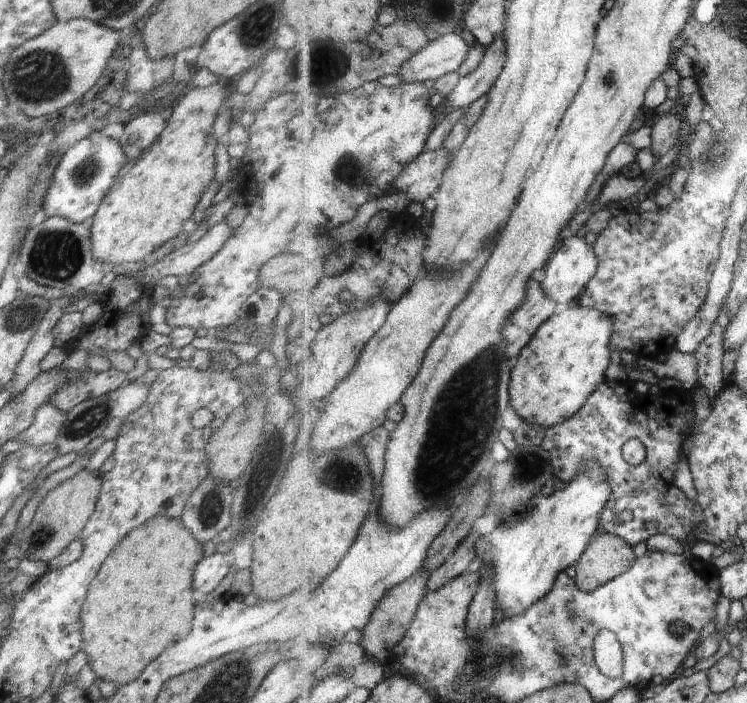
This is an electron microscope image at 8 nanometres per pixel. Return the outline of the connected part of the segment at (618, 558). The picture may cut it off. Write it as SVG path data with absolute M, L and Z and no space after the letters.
M600 532L576 564L575 579L582 590L594 592L628 574L636 563L635 547L622 537Z

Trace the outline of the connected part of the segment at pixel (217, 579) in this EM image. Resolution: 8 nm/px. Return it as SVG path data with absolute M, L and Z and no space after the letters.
M221 553L205 556L194 568L194 588L202 594L214 594L232 566L231 558Z

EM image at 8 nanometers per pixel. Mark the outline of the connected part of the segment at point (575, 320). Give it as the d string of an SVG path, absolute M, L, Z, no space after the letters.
M579 301L561 308L538 330L538 336L530 342L530 348L522 352L514 370L511 384L512 406L519 416L534 422L533 426L545 428L556 426L577 415L589 402L591 396L607 380L607 371L612 364L614 321L601 310L585 307Z

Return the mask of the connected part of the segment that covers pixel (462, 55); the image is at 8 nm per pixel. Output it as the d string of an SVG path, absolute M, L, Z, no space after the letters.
M458 34L433 35L430 44L411 58L400 74L403 82L437 81L446 74L458 72L470 54L470 46Z

